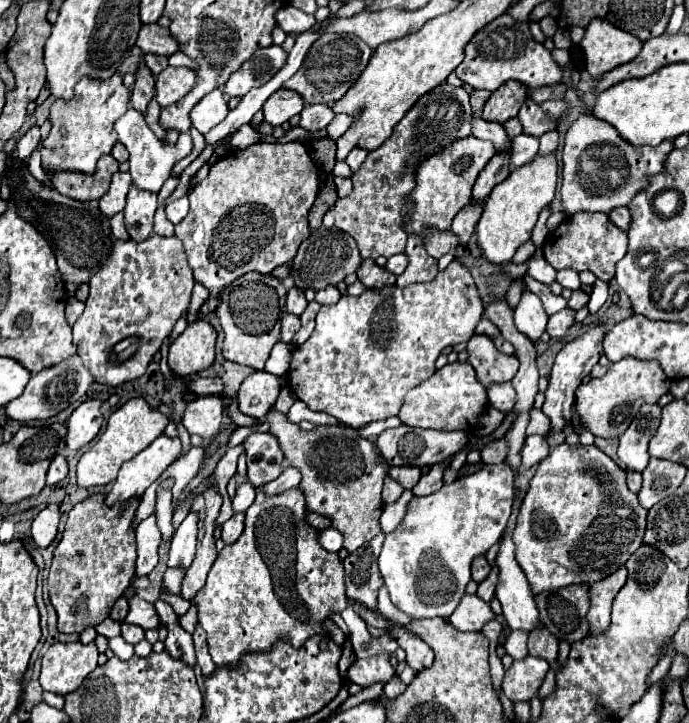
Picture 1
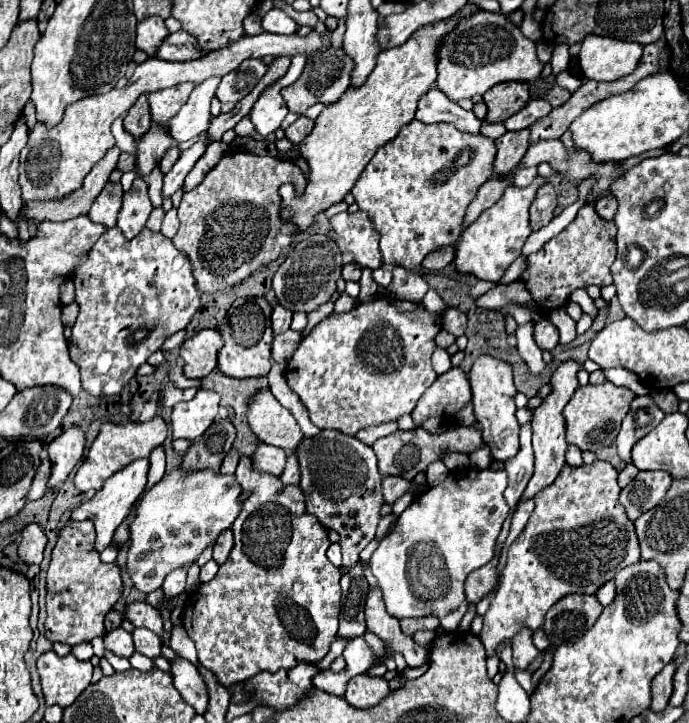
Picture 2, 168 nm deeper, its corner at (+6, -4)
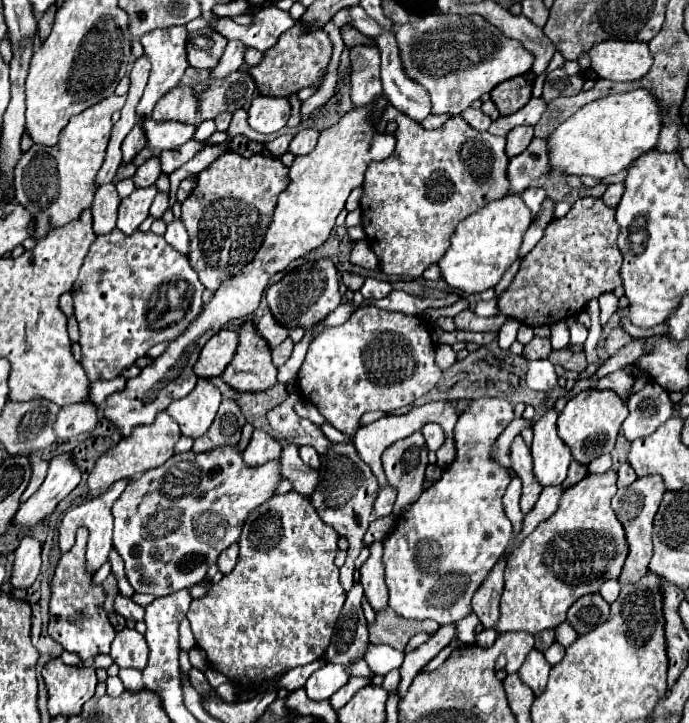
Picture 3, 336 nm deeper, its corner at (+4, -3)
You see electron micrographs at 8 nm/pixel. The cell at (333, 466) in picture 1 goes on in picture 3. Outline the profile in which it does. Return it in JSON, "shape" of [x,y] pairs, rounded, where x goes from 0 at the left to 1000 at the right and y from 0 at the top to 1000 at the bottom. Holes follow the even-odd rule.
{"shape":[[[485,613],[479,615],[476,627],[467,632],[467,643],[462,649],[467,654],[467,665],[462,668],[462,676],[456,679],[456,687],[450,687],[459,710],[464,718],[485,729],[493,743],[502,743],[508,751],[505,759],[505,773],[499,784],[493,787],[493,806],[499,809],[499,817],[505,820],[514,809],[514,776],[522,768],[525,759],[525,743],[534,734],[543,693],[546,693],[546,679],[549,679],[549,665],[540,657],[537,646],[520,632],[517,621],[511,613]]]}

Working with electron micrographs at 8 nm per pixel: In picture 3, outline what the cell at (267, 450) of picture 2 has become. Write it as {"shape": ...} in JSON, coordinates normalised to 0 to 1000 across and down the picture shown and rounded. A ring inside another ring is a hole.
{"shape":[[[415,615],[409,621],[409,654],[427,668],[427,679],[438,687],[450,687],[464,665],[464,654],[438,640],[430,615]]]}

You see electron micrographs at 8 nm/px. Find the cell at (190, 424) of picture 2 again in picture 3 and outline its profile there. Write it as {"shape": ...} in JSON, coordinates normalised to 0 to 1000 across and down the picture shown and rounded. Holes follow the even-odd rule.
{"shape":[[[287,524],[284,535],[267,552],[250,555],[241,568],[258,582],[264,602],[287,607],[308,588],[319,552],[322,546],[316,535],[311,535],[299,524]]]}

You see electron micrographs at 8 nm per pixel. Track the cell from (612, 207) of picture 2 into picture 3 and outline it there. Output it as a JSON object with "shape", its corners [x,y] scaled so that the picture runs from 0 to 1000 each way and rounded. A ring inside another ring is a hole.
{"shape":[[[891,253],[891,256],[882,256],[882,261],[880,261],[880,267],[877,267],[874,278],[877,278],[880,284],[894,286],[894,284],[897,284],[897,278],[900,278],[900,272],[903,272],[903,267],[906,267],[906,253]]]}

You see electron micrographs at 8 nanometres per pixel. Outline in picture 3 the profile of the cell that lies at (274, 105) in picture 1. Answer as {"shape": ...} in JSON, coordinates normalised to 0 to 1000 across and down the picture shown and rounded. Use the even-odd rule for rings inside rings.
{"shape":[[[369,134],[360,151],[360,173],[383,187],[403,184],[421,162],[421,140],[398,134]]]}

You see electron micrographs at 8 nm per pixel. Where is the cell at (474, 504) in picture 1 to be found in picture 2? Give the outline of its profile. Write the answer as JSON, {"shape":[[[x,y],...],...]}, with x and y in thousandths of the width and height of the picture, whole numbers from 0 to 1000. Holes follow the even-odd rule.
{"shape":[[[668,650],[656,653],[642,669],[612,680],[578,716],[569,739],[552,747],[552,755],[537,772],[540,794],[549,799],[560,846],[583,855],[633,852],[644,855],[659,846],[673,830],[673,802],[685,788],[700,786],[717,769],[717,752],[729,733],[731,719],[740,711],[740,700],[731,692],[734,678],[731,650]]]}

